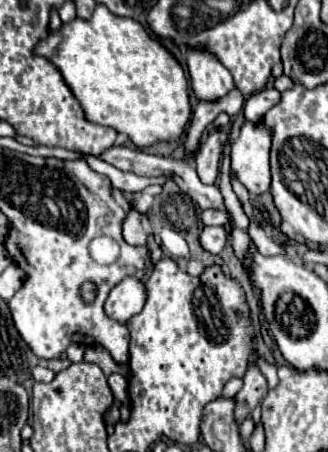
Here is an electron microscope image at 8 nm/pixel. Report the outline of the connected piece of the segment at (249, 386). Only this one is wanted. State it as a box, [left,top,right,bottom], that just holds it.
[234,353,268,423]

